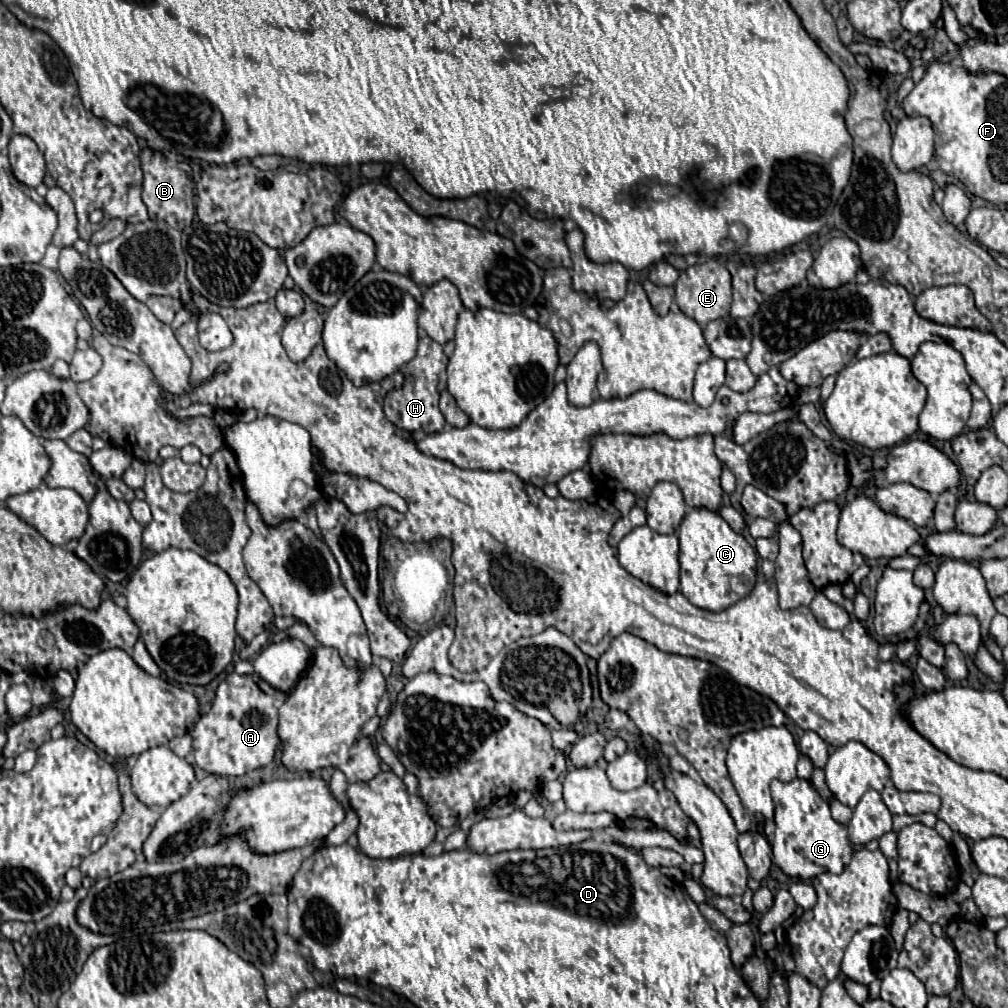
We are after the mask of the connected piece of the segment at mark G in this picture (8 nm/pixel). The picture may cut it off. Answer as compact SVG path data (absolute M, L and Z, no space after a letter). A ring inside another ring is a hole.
M799 777L789 783L773 781L771 797L775 803L774 822L777 825L771 843L773 862L785 875L813 879L825 871L841 873L849 865L853 847L847 841L847 829L833 821L827 801L821 799L811 781Z

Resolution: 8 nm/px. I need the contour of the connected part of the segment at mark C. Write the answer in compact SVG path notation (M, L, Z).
M693 507L681 521L679 545L681 593L695 607L707 611L723 611L753 589L757 555L745 537L735 533L717 511Z

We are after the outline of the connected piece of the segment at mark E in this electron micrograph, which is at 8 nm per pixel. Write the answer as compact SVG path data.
M715 259L681 271L679 279L675 283L675 303L687 317L695 319L701 325L729 315L729 307L731 307L731 275L729 275L729 271Z

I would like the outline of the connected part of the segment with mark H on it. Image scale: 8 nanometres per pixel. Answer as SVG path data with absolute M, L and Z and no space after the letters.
M429 337L419 339L419 349L413 361L409 361L401 371L405 375L405 383L401 389L393 389L387 393L383 409L391 423L405 431L423 431L427 435L439 433L445 427L445 417L439 411L439 393L447 387L447 357L443 347Z

